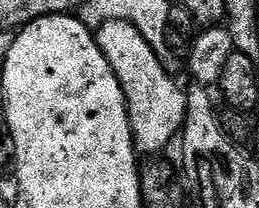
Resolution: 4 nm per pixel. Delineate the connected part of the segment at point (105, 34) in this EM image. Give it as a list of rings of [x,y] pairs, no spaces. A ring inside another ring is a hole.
[[[112,20],[101,25],[96,31],[97,45],[103,50],[104,56],[108,60],[113,73],[119,78],[120,86],[125,94],[126,104],[128,106],[129,121],[132,124],[133,142],[138,150],[138,153],[159,154],[172,139],[178,137],[182,131],[182,126],[186,116],[186,96],[185,90],[177,86],[176,82],[169,76],[169,70],[166,65],[161,63],[161,60],[151,50],[151,46],[147,45],[147,40],[139,34],[139,30],[135,29],[129,22],[122,20]]]

